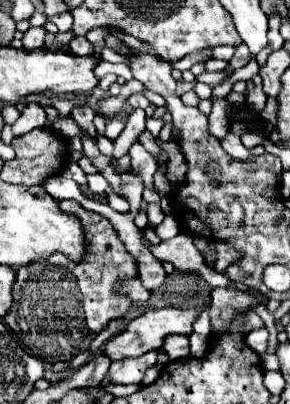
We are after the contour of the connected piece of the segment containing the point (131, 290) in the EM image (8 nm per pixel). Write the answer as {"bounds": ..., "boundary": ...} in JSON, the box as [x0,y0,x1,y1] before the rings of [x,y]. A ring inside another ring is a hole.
{"bounds":[119,277,151,303],"boundary":[[[133,277],[133,279],[121,279],[119,283],[119,293],[127,295],[133,303],[145,303],[151,295],[151,291],[147,291],[143,285],[141,285],[141,279],[139,277]]]}

